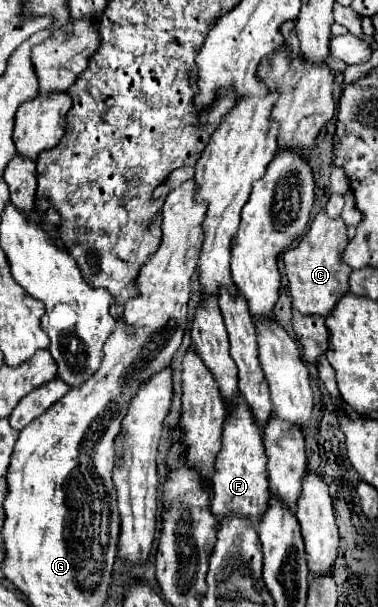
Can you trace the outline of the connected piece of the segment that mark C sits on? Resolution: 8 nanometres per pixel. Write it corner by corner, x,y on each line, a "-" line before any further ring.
325,211
317,213
313,223
309,225
307,235
295,249
287,249
283,253
285,273
289,281
289,293
293,297
293,307
301,313
317,313
327,317
337,301
349,291
349,275
351,267
343,263
341,255
349,237
345,233
345,223
341,217
331,219

